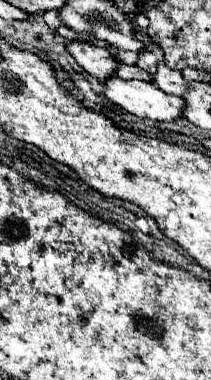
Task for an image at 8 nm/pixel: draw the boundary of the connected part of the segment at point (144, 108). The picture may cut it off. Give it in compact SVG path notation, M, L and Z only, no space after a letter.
M109 78L105 80L105 96L139 118L173 122L183 116L185 100L173 94L165 94L155 84L143 80L121 80Z

